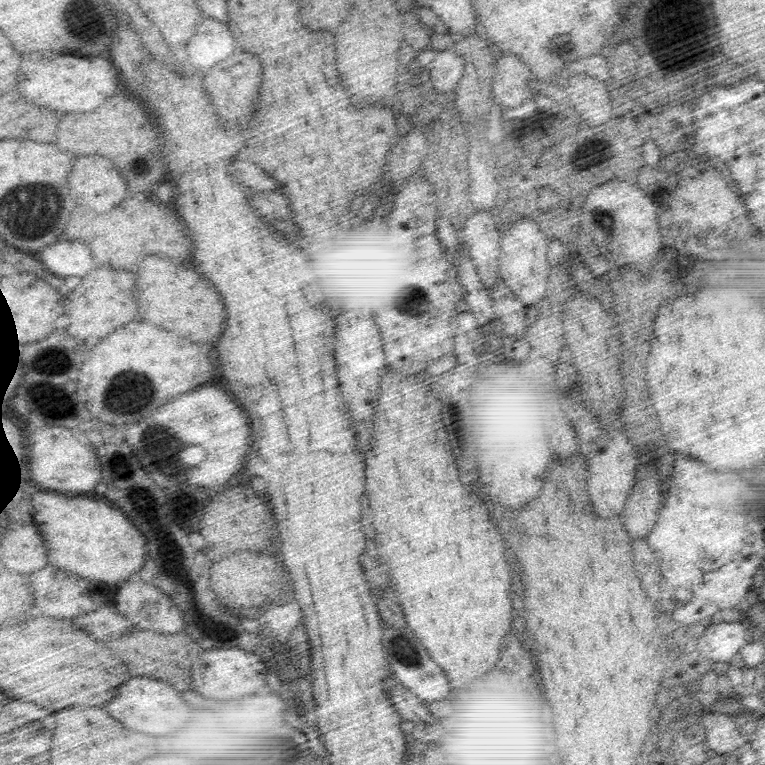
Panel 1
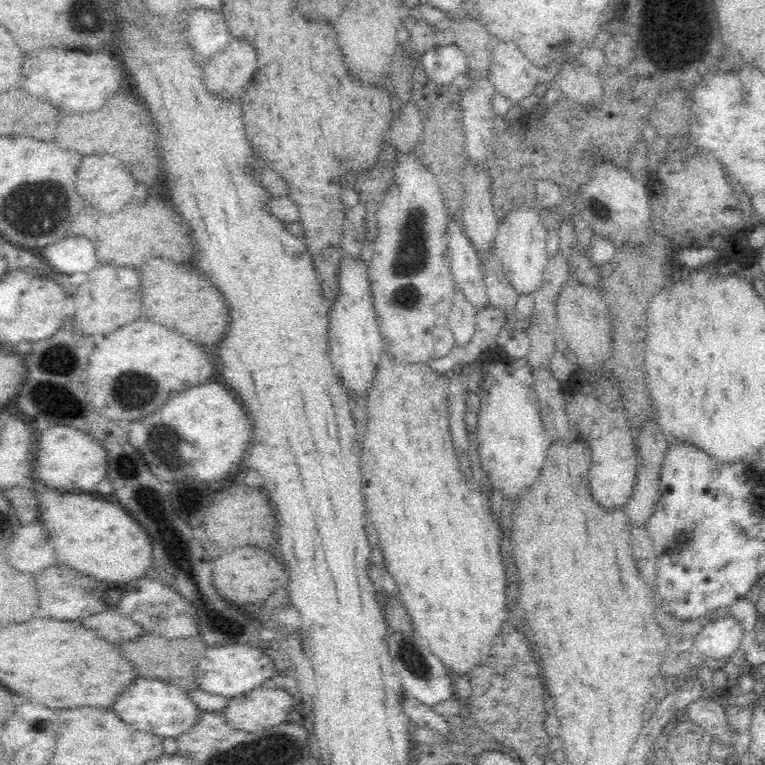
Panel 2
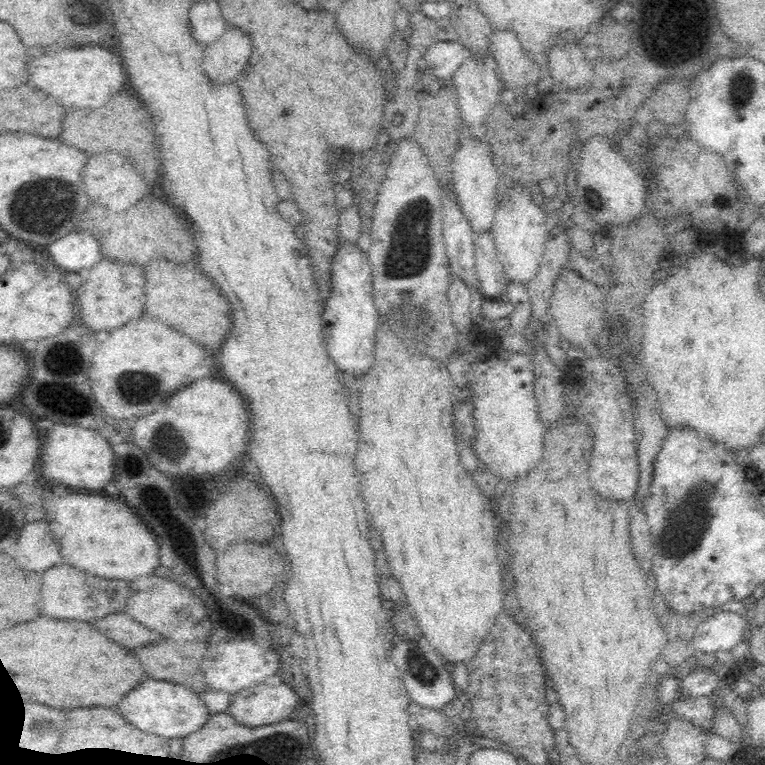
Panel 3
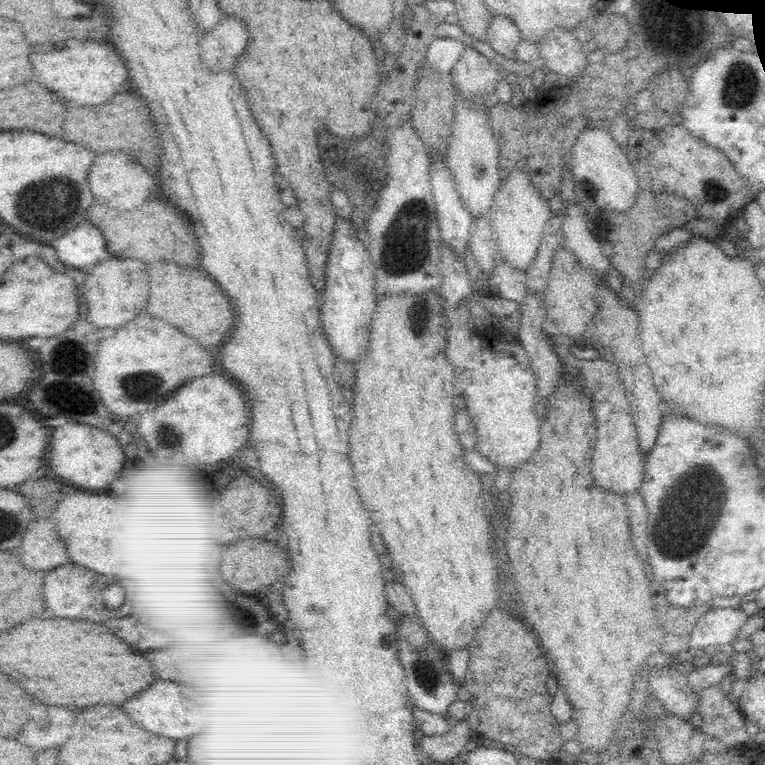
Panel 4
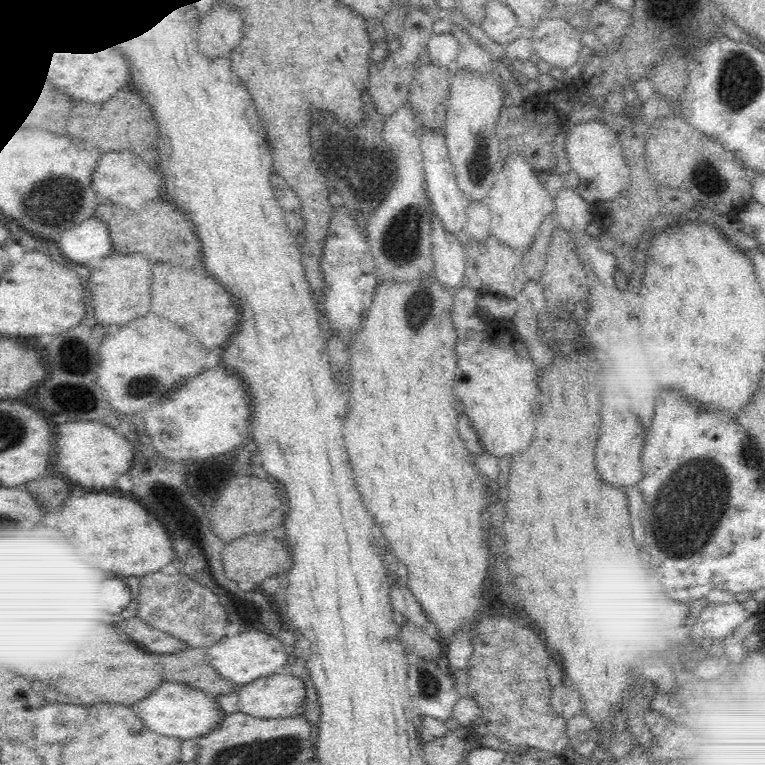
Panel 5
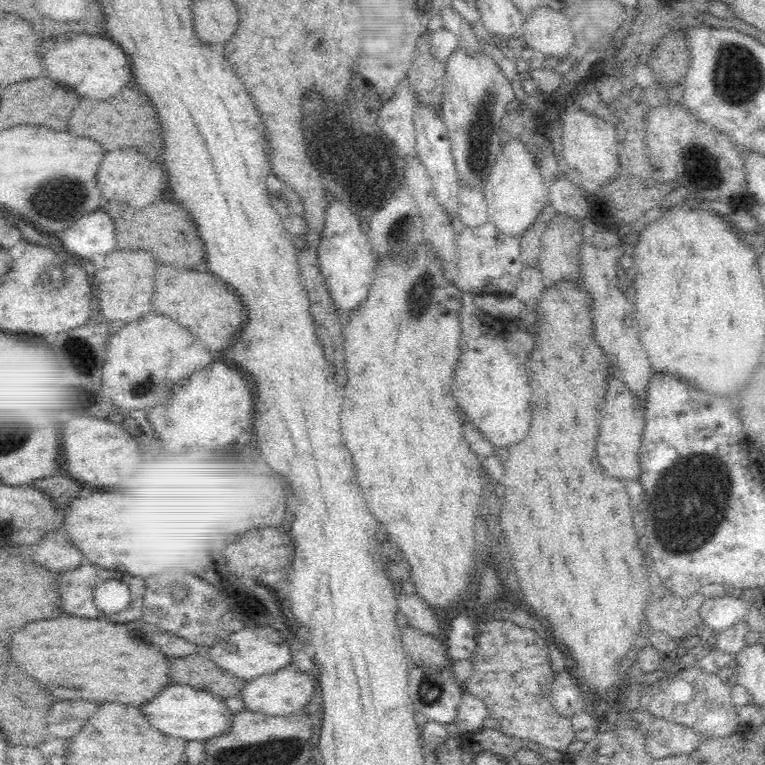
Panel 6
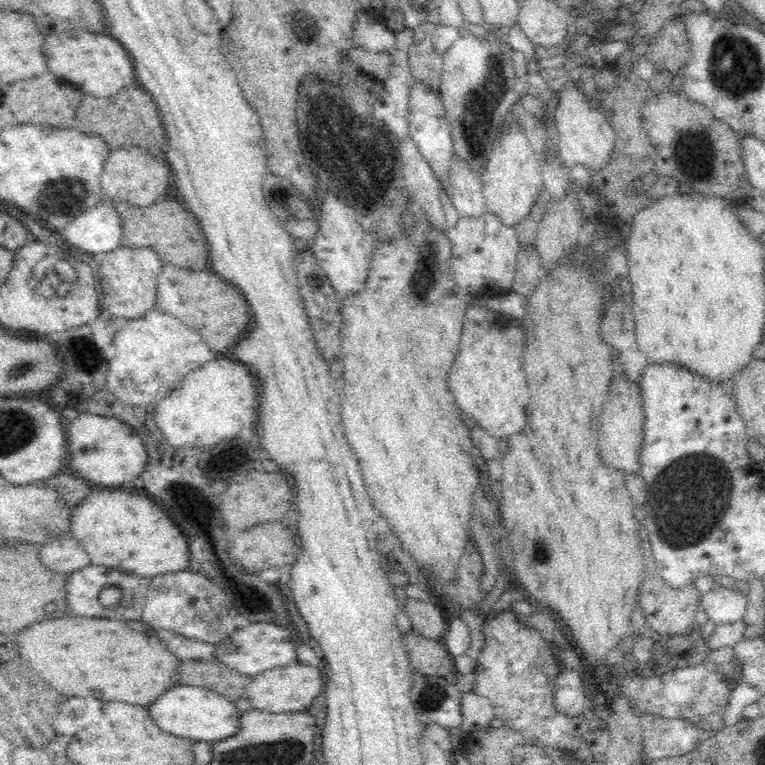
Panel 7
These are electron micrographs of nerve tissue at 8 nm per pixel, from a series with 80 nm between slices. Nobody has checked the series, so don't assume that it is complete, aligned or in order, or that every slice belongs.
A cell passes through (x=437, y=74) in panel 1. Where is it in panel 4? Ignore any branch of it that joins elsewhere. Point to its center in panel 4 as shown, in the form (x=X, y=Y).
(x=443, y=54)

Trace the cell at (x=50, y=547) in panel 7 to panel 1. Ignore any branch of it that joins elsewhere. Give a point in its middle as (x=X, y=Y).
(x=23, y=550)

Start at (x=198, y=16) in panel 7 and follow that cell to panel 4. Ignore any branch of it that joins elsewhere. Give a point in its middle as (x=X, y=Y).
(x=220, y=49)

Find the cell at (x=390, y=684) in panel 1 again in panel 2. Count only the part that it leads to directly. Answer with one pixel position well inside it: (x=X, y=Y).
(x=422, y=715)

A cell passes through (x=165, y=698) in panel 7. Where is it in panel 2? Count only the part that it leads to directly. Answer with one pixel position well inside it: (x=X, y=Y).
(x=149, y=706)

